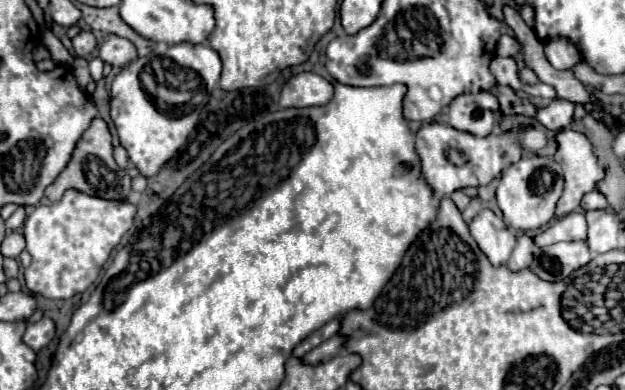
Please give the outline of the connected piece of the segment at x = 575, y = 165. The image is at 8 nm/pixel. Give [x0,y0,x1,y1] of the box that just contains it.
[554,129,604,217]

